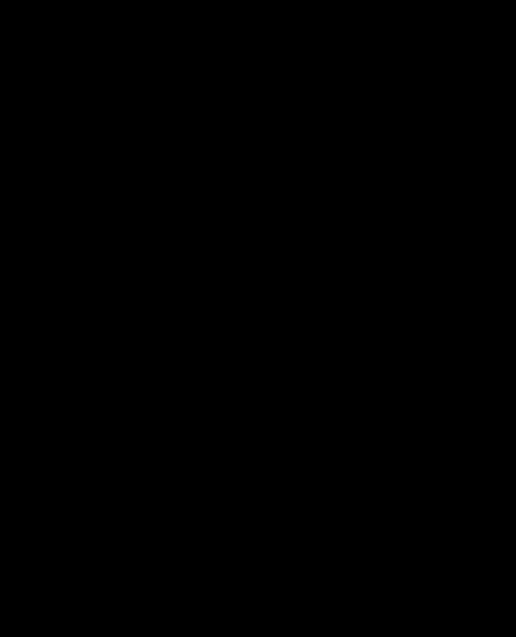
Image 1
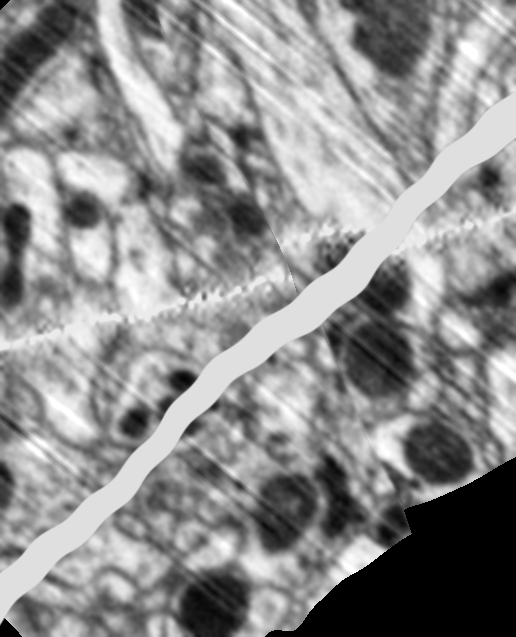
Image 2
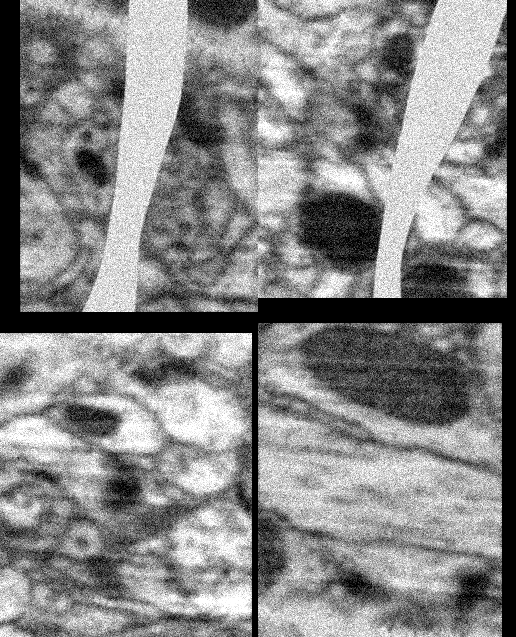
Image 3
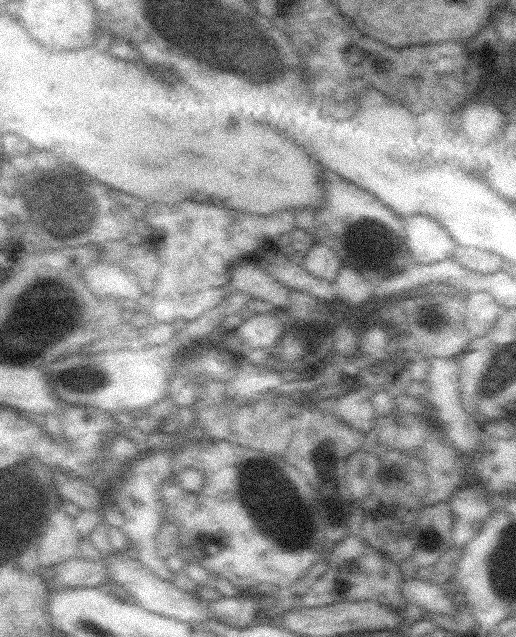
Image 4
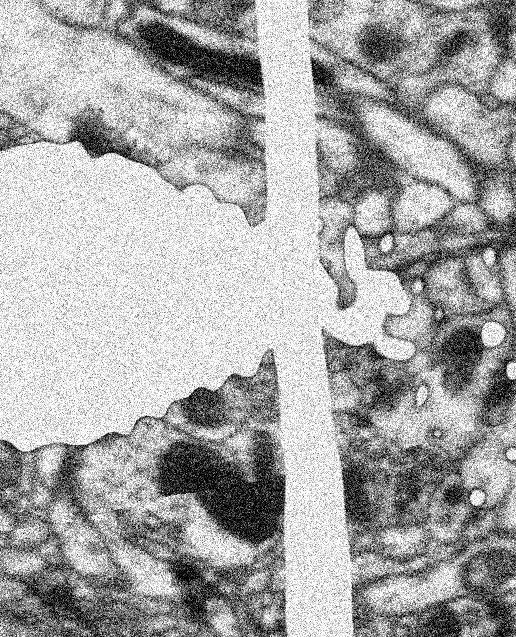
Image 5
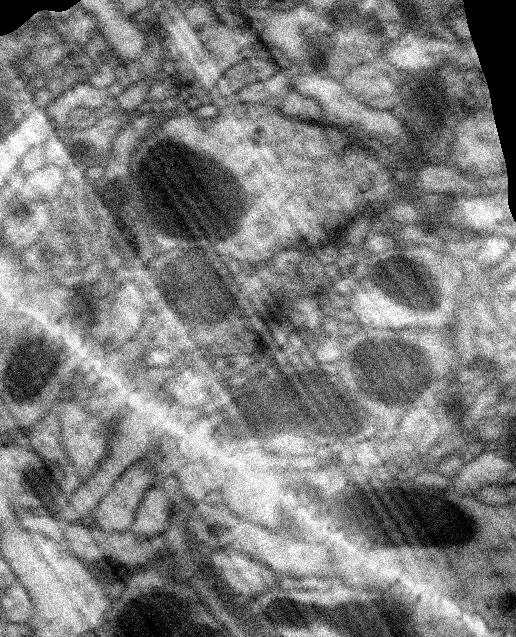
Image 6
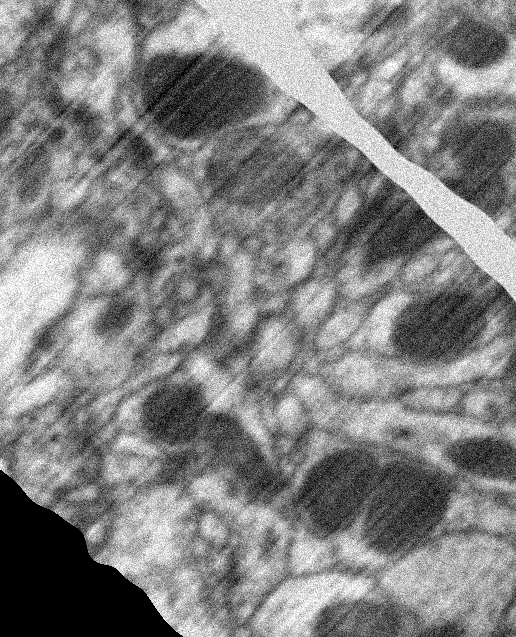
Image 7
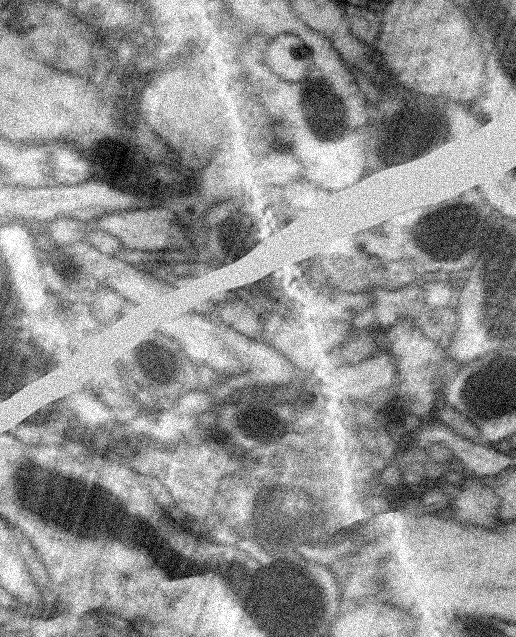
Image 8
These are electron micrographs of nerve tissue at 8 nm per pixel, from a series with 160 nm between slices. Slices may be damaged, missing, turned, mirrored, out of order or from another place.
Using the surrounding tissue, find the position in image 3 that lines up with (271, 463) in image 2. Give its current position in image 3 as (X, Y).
(224, 132)

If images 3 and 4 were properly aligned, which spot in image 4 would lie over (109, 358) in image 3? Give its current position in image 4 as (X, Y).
(132, 322)

